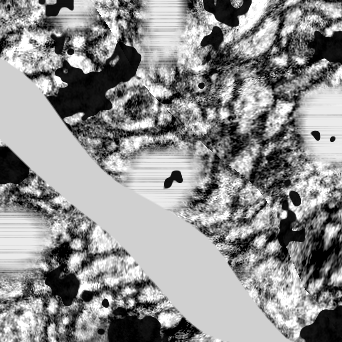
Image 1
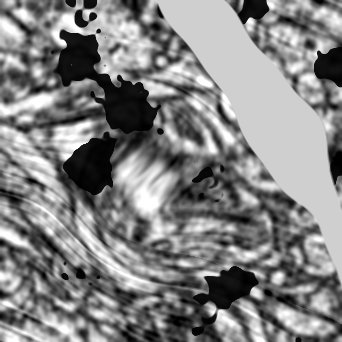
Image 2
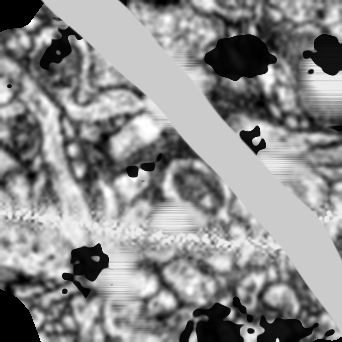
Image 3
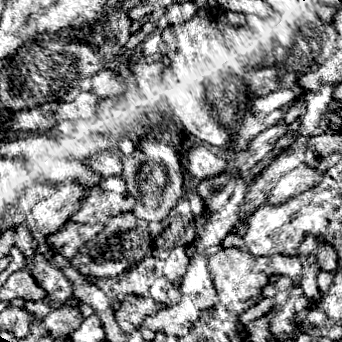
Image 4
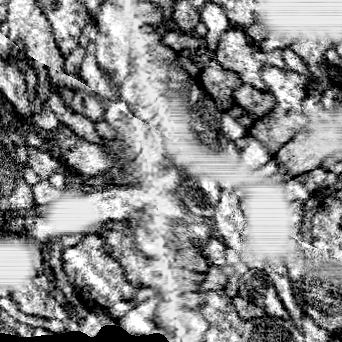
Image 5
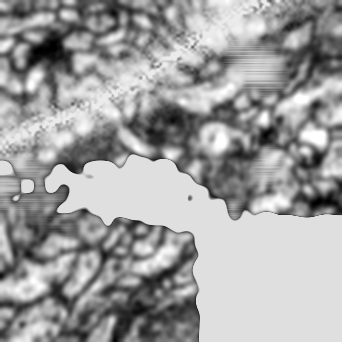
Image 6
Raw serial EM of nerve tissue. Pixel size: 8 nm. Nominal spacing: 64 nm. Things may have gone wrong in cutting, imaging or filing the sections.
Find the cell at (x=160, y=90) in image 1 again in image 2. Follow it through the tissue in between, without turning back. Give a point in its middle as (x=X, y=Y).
(x=187, y=73)

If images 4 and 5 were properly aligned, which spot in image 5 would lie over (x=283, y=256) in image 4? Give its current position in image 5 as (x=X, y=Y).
(x=335, y=171)

